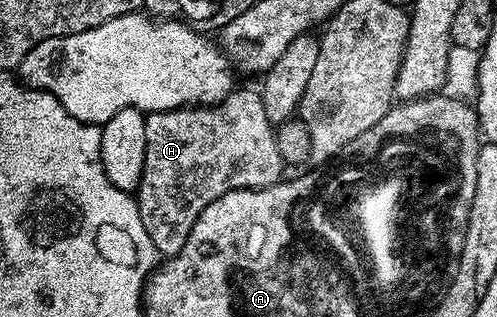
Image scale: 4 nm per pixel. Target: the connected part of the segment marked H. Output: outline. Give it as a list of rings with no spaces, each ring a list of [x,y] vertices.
[[[235,88],[231,90],[227,98],[215,102],[213,106],[184,106],[181,110],[155,110],[146,114],[146,123],[144,124],[144,140],[146,141],[144,172],[140,176],[136,201],[140,212],[140,220],[144,220],[144,228],[152,240],[152,244],[158,249],[159,255],[178,254],[180,248],[184,248],[200,212],[204,212],[204,208],[208,208],[208,204],[212,204],[212,200],[220,200],[220,196],[224,196],[233,190],[259,190],[260,188],[268,188],[280,181],[283,177],[282,150],[278,147],[278,138],[274,135],[274,130],[275,127],[268,120],[268,112],[264,112],[262,95],[257,89],[241,90],[241,88]]]

